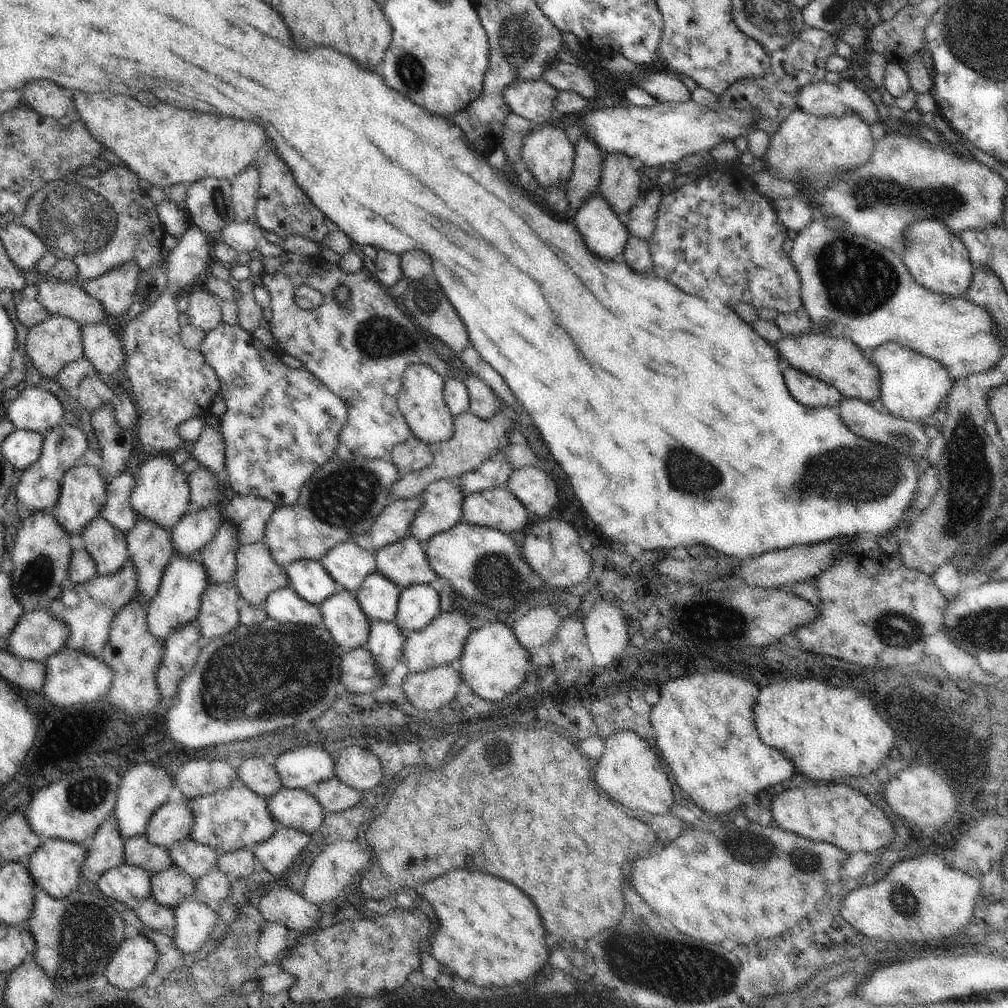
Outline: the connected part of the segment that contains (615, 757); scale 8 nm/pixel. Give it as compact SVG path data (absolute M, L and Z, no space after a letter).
M628 729L615 732L605 741L603 755L596 769L596 782L612 800L634 810L665 815L676 804L674 801L676 793L671 787L657 750L641 736Z

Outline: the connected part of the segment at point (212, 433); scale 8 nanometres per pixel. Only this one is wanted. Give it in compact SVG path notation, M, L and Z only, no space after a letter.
M205 424L194 445L192 456L200 462L200 466L209 468L216 476L224 476L226 445L220 425L212 427Z

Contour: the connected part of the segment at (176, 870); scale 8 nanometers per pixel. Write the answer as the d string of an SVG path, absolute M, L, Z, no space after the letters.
M172 865L152 876L152 896L162 905L175 909L184 899L192 896L196 880L179 866Z

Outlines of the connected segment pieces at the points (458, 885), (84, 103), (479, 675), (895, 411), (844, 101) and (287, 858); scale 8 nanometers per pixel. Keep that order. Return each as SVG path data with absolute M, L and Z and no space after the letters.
M452 870L440 876L438 880L429 882L422 896L432 905L439 920L440 928L429 939L432 940L432 954L436 956L436 960L440 960L440 964L448 966L458 976L472 980L474 984L484 988L492 986L500 988L500 986L524 984L526 980L538 976L546 968L550 956L550 950L546 946L548 932L544 930L538 908L514 884L482 872Z
M73 92L72 102L75 104L73 118L83 121L89 135L94 140L99 140L103 148L117 154L123 164L135 172L140 179L145 178L154 186L160 186L166 191L175 184L192 184L206 177L231 181L245 168L255 164L256 152L266 140L264 130L258 124L248 124L242 120L226 118L226 116L218 118L218 116L210 116L210 114L184 112L170 104L146 108L134 98L110 94L110 92L96 92L96 94Z
M495 618L472 632L464 645L460 660L463 682L470 685L478 696L490 702L514 694L527 679L527 668L530 662L529 651L516 638L513 627Z
M890 341L870 353L870 360L879 368L881 393L879 408L901 419L915 418L919 422L933 421L933 415L956 384L948 368L906 345Z
M849 75L838 84L824 80L804 85L798 100L801 110L814 116L839 119L847 113L856 113L867 125L882 123L870 96Z
M281 827L268 840L254 847L259 867L278 875L294 864L311 841L311 834L295 828Z

